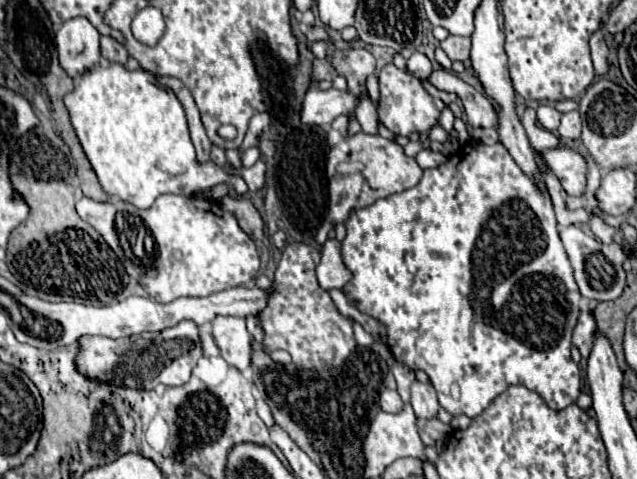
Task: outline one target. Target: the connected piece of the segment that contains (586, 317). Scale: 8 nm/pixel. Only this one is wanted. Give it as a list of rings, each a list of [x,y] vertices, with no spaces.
[[[583,310],[579,314],[579,322],[577,322],[575,332],[573,332],[573,344],[579,348],[583,358],[589,358],[595,338],[597,338],[597,322],[595,322],[591,312]]]

